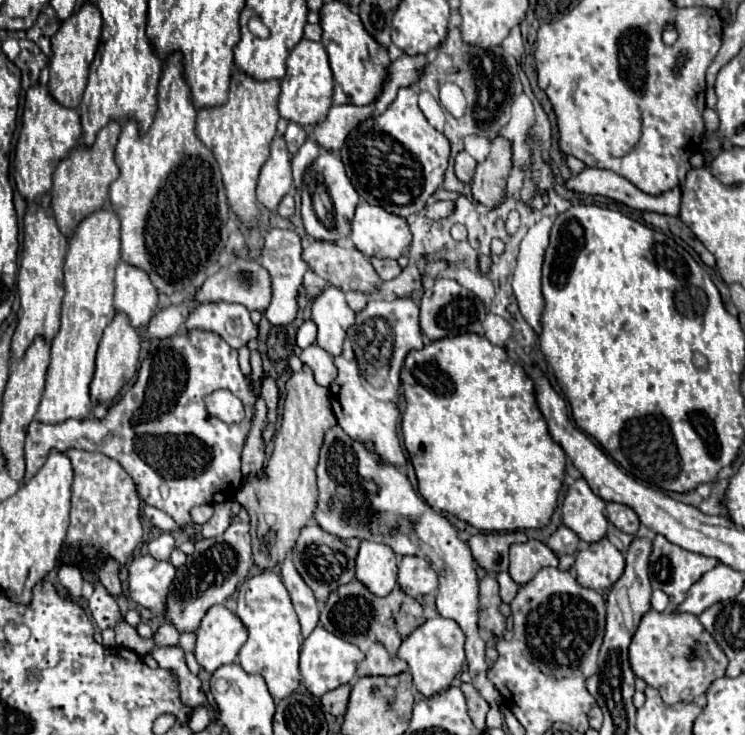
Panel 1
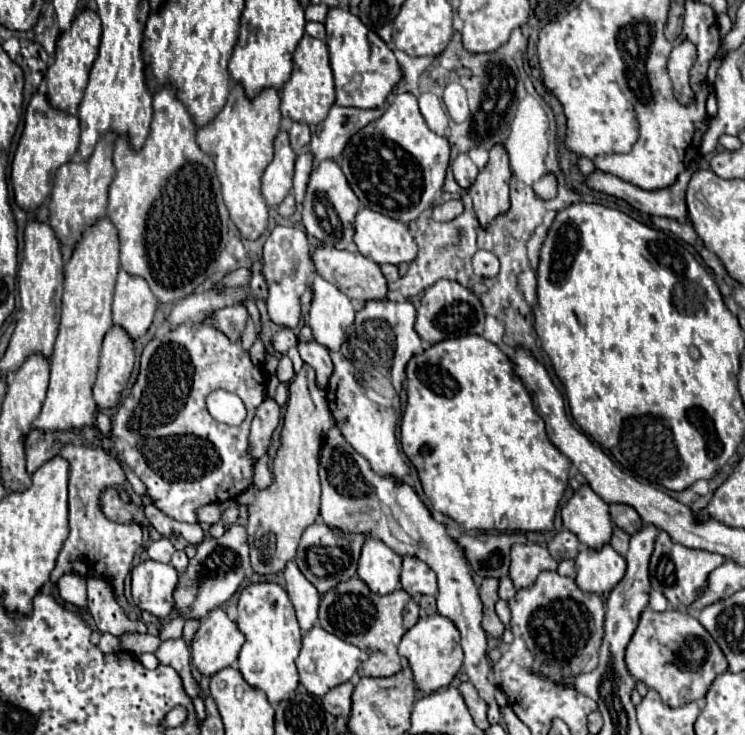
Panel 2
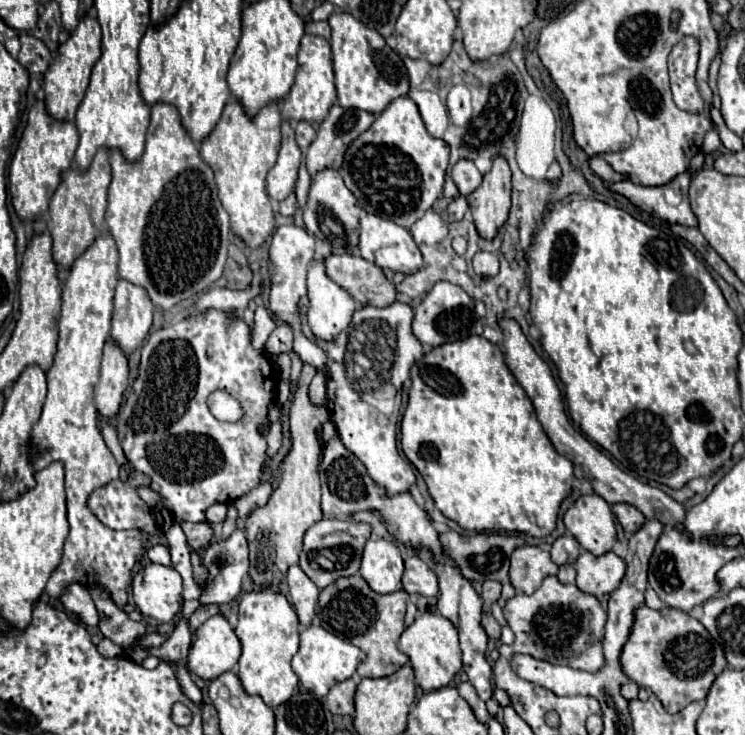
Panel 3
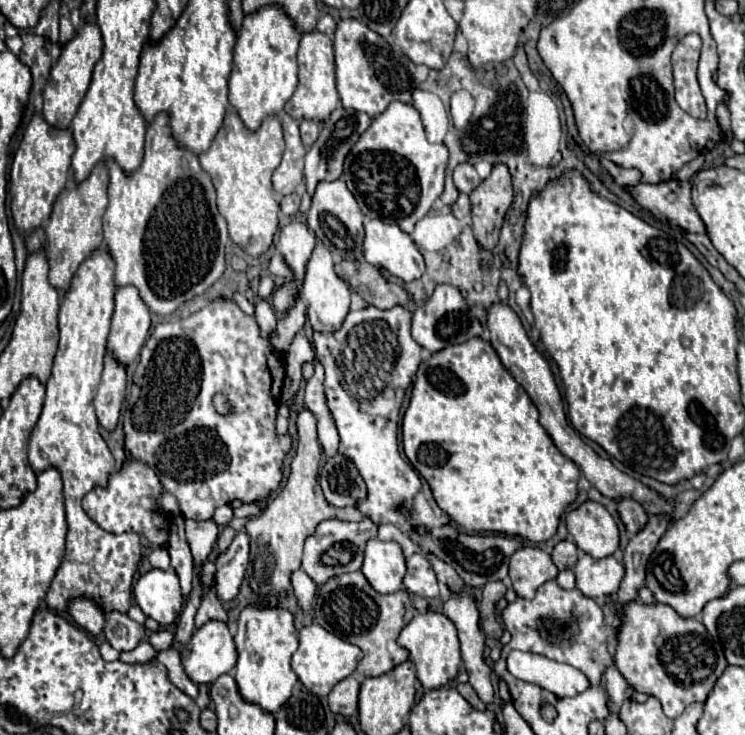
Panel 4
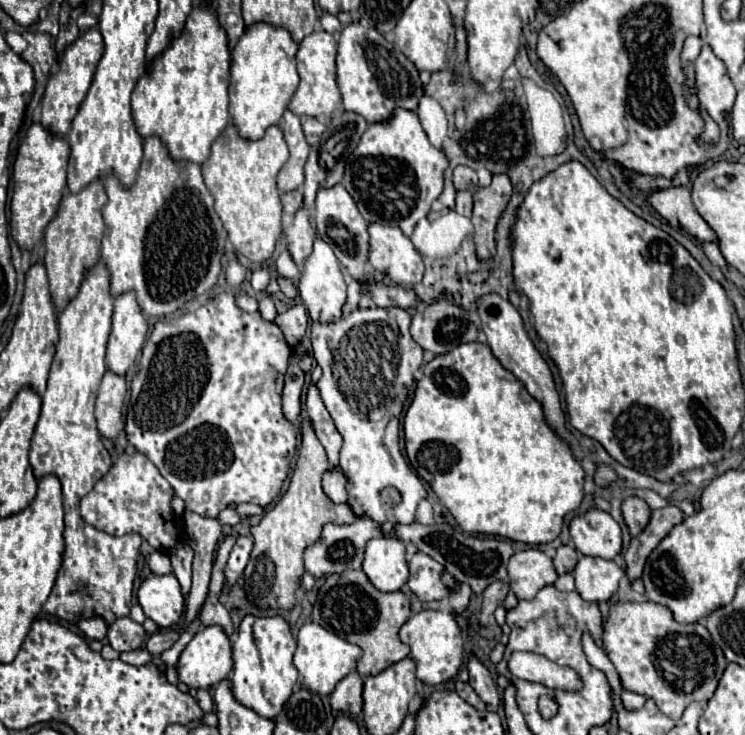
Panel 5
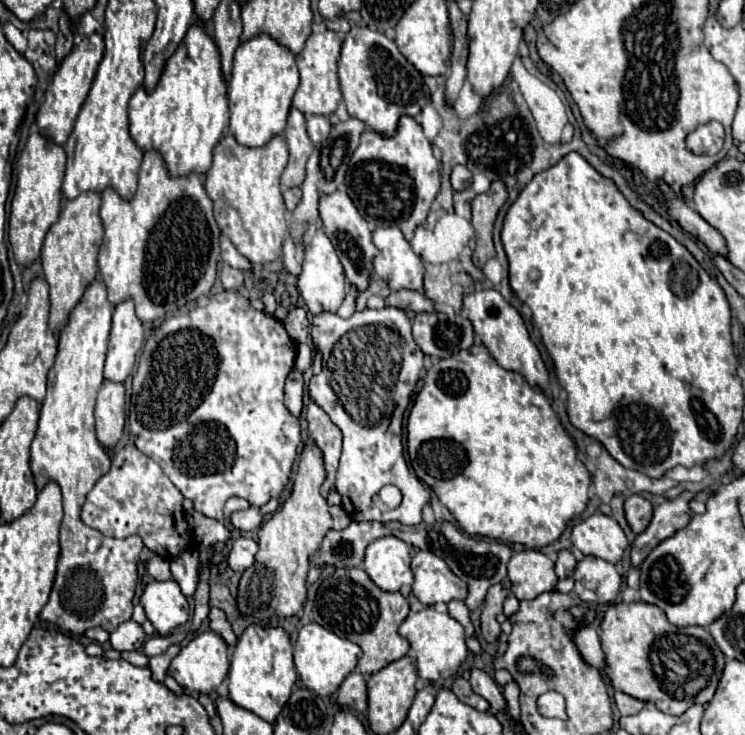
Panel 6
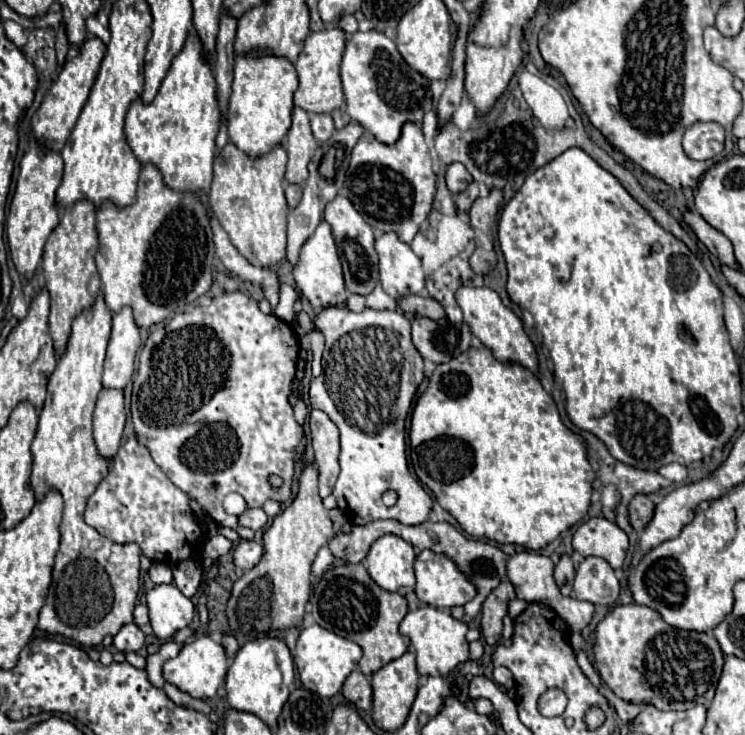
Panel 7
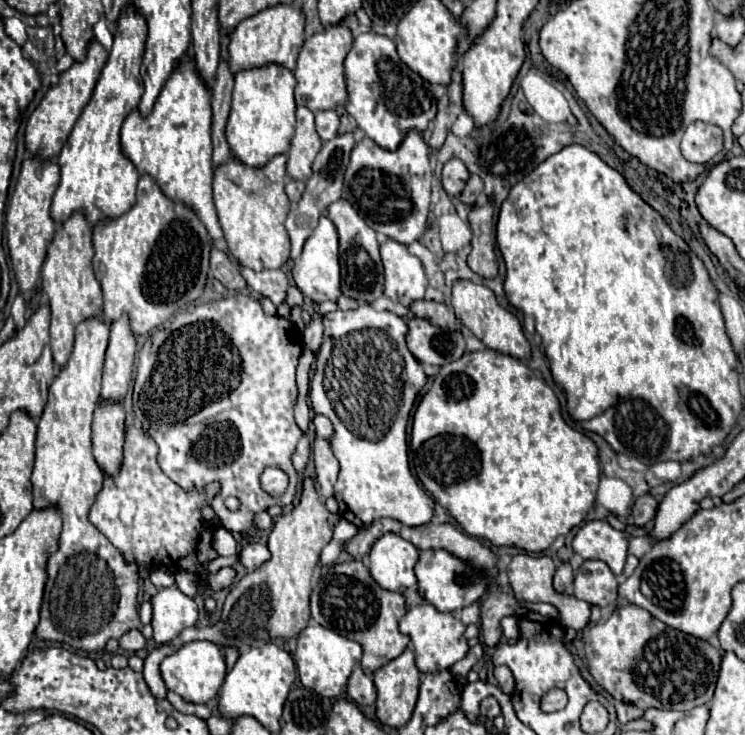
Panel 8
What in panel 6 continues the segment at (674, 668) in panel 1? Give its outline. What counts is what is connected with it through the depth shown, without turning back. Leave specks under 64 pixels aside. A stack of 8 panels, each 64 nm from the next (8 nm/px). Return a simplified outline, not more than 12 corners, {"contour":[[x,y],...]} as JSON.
{"contour":[[648,602],[610,604],[612,686],[670,716],[708,704],[724,654]]}

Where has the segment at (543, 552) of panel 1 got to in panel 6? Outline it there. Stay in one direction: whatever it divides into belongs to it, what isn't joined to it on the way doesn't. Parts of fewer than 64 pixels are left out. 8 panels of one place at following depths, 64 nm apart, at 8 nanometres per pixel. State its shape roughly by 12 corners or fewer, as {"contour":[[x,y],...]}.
{"contour":[[522,550],[508,562],[518,600],[556,590],[554,562],[540,550]]}

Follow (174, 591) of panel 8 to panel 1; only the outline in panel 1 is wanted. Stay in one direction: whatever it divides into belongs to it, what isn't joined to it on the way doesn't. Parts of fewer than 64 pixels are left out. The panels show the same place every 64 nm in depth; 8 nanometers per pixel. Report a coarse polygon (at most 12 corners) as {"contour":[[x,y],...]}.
{"contour":[[150,554],[134,558],[130,598],[162,614],[176,568]]}

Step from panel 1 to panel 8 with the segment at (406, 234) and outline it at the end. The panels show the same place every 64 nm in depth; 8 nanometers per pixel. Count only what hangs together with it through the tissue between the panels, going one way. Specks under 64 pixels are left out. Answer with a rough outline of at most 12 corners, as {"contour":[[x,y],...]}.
{"contour":[[392,238],[380,246],[384,294],[424,298],[422,262]]}

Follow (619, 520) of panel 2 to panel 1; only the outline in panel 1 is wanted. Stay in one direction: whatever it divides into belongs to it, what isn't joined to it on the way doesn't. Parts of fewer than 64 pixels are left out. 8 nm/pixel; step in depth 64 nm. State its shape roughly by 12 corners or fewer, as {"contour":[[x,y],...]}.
{"contour":[[606,502],[608,520],[626,534],[636,534],[640,520],[624,504]]}

